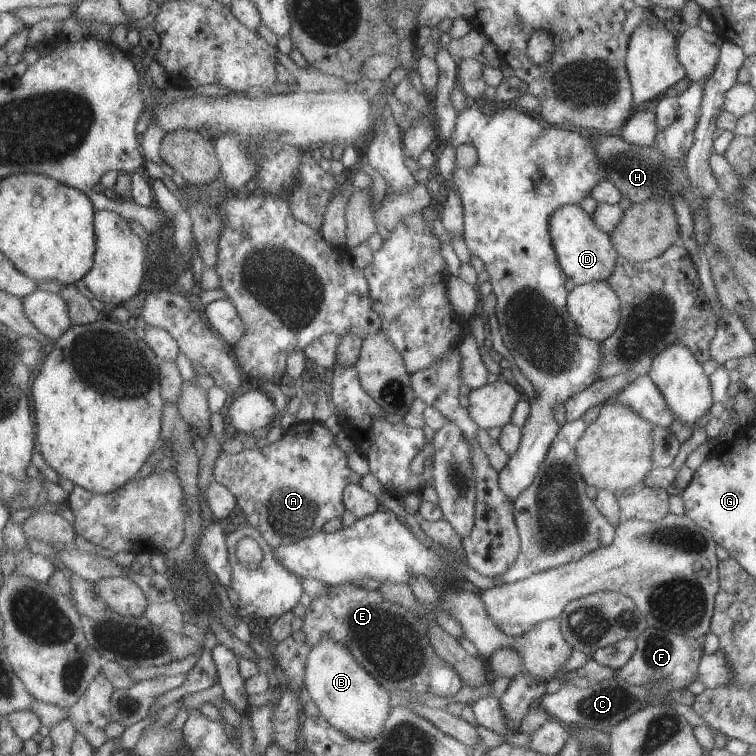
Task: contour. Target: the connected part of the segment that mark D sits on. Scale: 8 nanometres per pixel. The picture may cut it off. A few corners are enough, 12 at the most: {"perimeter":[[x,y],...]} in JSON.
{"perimeter":[[579,205],[548,220],[557,262],[575,285],[607,281],[618,254]]}

